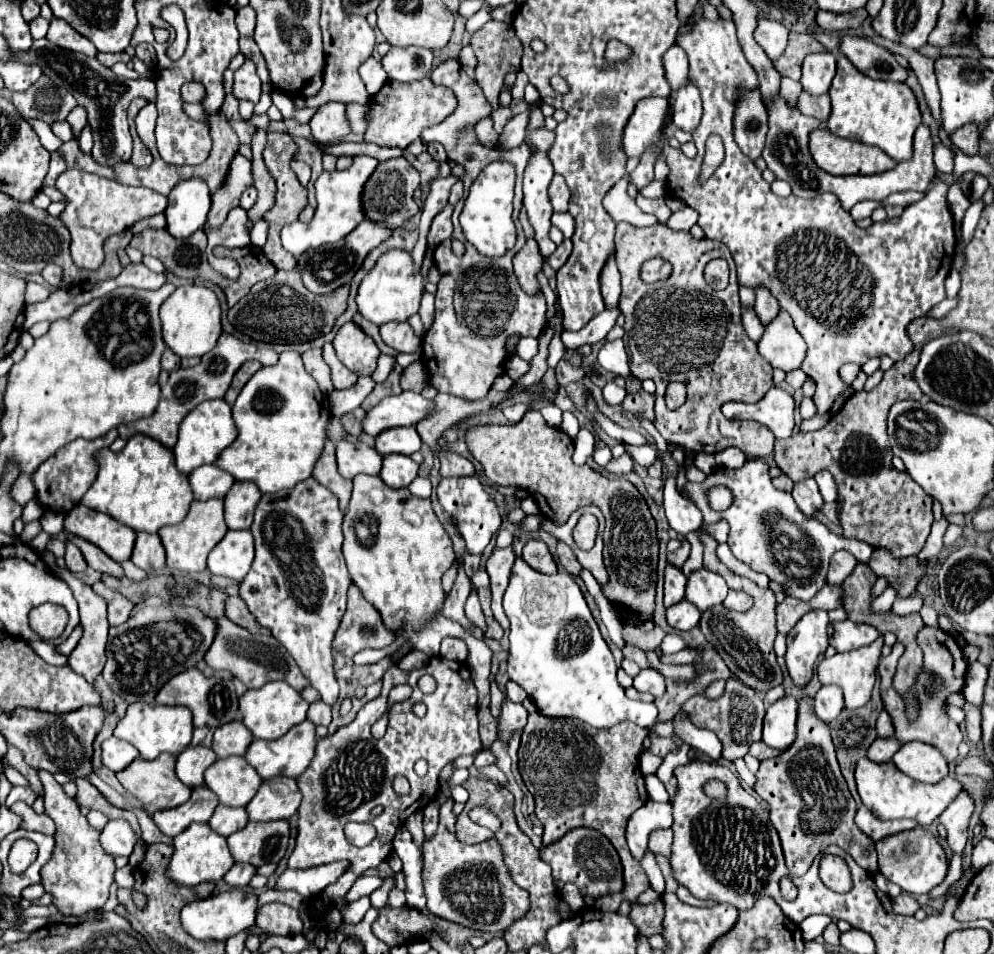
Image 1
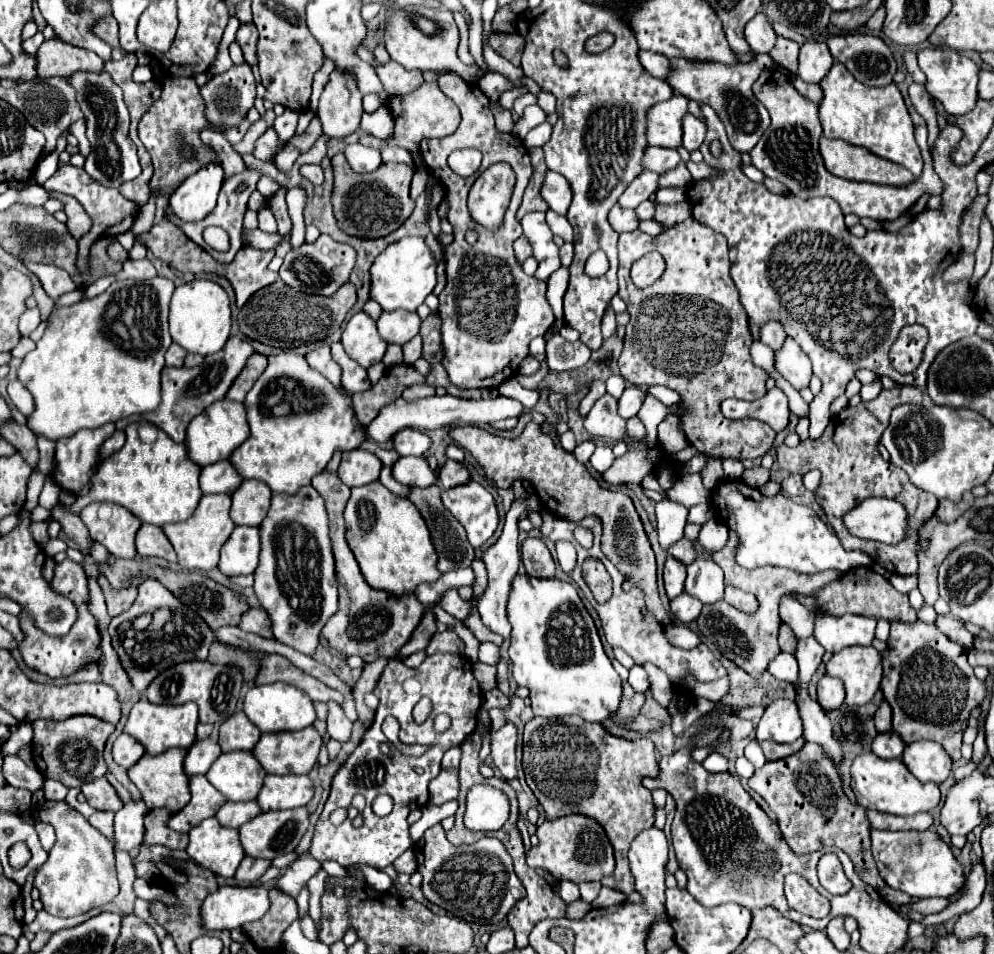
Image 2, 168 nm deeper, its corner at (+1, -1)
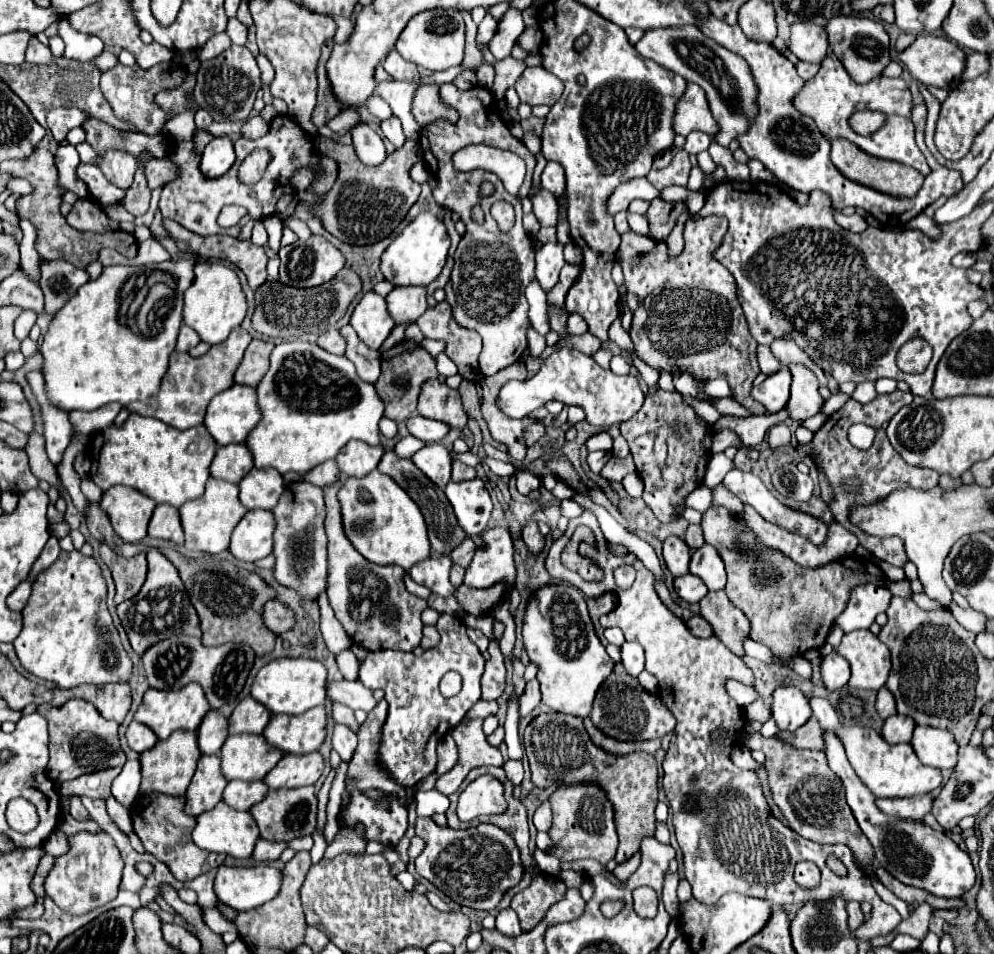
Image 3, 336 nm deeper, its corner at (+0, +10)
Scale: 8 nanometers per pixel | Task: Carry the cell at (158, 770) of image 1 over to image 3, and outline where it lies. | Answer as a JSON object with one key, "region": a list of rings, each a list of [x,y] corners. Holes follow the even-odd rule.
{"region":[[[175,731],[167,741],[157,741],[153,749],[141,753],[141,767],[143,767],[141,793],[159,791],[159,793],[177,795],[177,797],[185,795],[199,757],[201,757],[201,751],[197,745],[197,731]]]}

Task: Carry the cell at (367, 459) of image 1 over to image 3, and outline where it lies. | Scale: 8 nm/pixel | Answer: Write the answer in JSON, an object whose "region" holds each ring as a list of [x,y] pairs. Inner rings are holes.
{"region":[[[349,441],[341,453],[337,453],[335,461],[341,471],[341,475],[347,477],[365,477],[373,469],[377,469],[385,449],[383,445],[365,445],[363,441]]]}

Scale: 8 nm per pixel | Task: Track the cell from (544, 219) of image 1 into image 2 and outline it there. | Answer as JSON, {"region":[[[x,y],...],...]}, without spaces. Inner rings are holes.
{"region":[[[544,212],[526,214],[522,218],[522,228],[524,228],[524,236],[532,244],[534,258],[538,260],[536,278],[546,282],[550,274],[560,268],[560,258],[558,258],[558,246],[552,242],[552,232],[546,224]]]}

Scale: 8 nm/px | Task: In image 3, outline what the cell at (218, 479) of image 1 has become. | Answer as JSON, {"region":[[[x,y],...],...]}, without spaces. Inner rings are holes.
{"region":[[[245,443],[227,445],[219,447],[211,463],[211,477],[225,479],[229,483],[239,483],[253,467],[253,455]]]}

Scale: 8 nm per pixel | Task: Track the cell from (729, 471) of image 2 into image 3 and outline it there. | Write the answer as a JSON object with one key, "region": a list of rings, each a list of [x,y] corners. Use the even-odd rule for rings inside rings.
{"region":[[[723,453],[711,455],[711,461],[709,461],[709,465],[707,465],[707,475],[705,475],[705,481],[703,481],[703,483],[709,485],[709,487],[717,487],[717,485],[723,481],[725,473],[731,471],[733,467],[735,467],[733,461],[727,459]]]}

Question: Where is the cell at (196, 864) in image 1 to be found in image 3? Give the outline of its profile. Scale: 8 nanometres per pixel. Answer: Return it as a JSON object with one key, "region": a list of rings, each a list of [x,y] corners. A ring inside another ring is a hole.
{"region":[[[223,801],[217,803],[211,811],[201,813],[197,817],[197,827],[193,829],[193,841],[201,849],[233,855],[237,859],[251,857],[257,839],[259,839],[259,829],[257,829],[257,823],[251,817],[251,813],[249,811],[237,811],[237,809],[229,807],[229,805],[225,805]]]}

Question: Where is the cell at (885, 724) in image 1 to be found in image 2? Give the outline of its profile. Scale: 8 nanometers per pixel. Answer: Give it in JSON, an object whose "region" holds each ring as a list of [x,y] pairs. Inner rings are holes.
{"region":[[[882,702],[880,708],[876,710],[876,714],[874,714],[874,724],[876,724],[876,730],[878,730],[878,732],[888,732],[888,730],[892,730],[892,710],[890,710],[890,704],[888,704],[888,702]]]}

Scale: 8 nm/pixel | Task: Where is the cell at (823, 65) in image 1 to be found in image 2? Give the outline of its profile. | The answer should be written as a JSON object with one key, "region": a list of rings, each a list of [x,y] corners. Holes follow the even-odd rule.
{"region":[[[810,40],[802,44],[800,48],[800,66],[798,76],[808,84],[820,84],[820,80],[828,74],[832,68],[834,58],[828,52],[828,46],[824,42]]]}

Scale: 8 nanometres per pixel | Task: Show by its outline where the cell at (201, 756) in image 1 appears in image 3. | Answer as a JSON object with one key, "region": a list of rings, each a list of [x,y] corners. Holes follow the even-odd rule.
{"region":[[[211,709],[201,727],[199,727],[199,747],[201,747],[201,753],[209,755],[209,753],[219,753],[225,739],[227,739],[229,731],[227,731],[227,717],[217,711],[217,709]]]}

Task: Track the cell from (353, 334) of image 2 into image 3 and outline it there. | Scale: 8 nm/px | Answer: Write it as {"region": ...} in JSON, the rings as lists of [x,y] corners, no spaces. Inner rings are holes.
{"region":[[[369,291],[355,307],[351,325],[367,347],[379,349],[395,327],[395,321],[389,317],[385,297],[377,295],[375,291]]]}

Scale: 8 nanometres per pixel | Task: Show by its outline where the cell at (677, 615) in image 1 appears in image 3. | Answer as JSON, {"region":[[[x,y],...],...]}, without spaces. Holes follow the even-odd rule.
{"region":[[[687,573],[687,575],[681,575],[675,579],[675,591],[687,603],[699,603],[707,595],[709,589],[705,587],[705,583],[697,575]]]}

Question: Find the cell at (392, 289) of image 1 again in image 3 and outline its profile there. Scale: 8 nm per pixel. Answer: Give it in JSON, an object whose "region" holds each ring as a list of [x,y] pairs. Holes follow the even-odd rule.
{"region":[[[423,211],[385,249],[383,259],[381,259],[381,271],[387,281],[399,287],[401,285],[429,285],[439,277],[447,259],[449,245],[451,245],[451,239],[447,235],[443,219],[439,219],[437,215],[429,211]]]}

